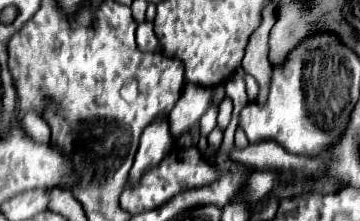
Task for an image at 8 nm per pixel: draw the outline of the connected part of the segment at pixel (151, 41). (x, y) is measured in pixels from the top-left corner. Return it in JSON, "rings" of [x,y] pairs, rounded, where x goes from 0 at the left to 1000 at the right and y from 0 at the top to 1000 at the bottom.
{"rings":[[[394,100],[383,118],[383,136],[378,136],[378,190],[383,190],[383,217],[400,226],[400,235],[439,226],[439,172],[428,154],[422,100]]]}

